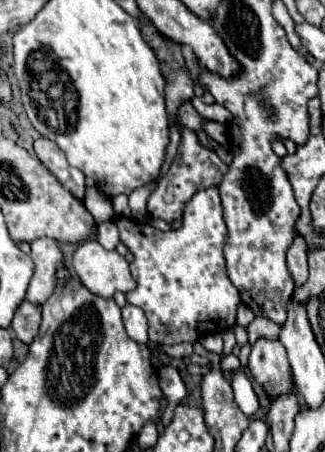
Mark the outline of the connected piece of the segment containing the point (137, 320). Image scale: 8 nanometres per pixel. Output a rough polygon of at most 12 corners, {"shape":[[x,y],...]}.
{"shape":[[125,304],[123,322],[127,335],[136,342],[149,340],[148,321],[143,310]]}

